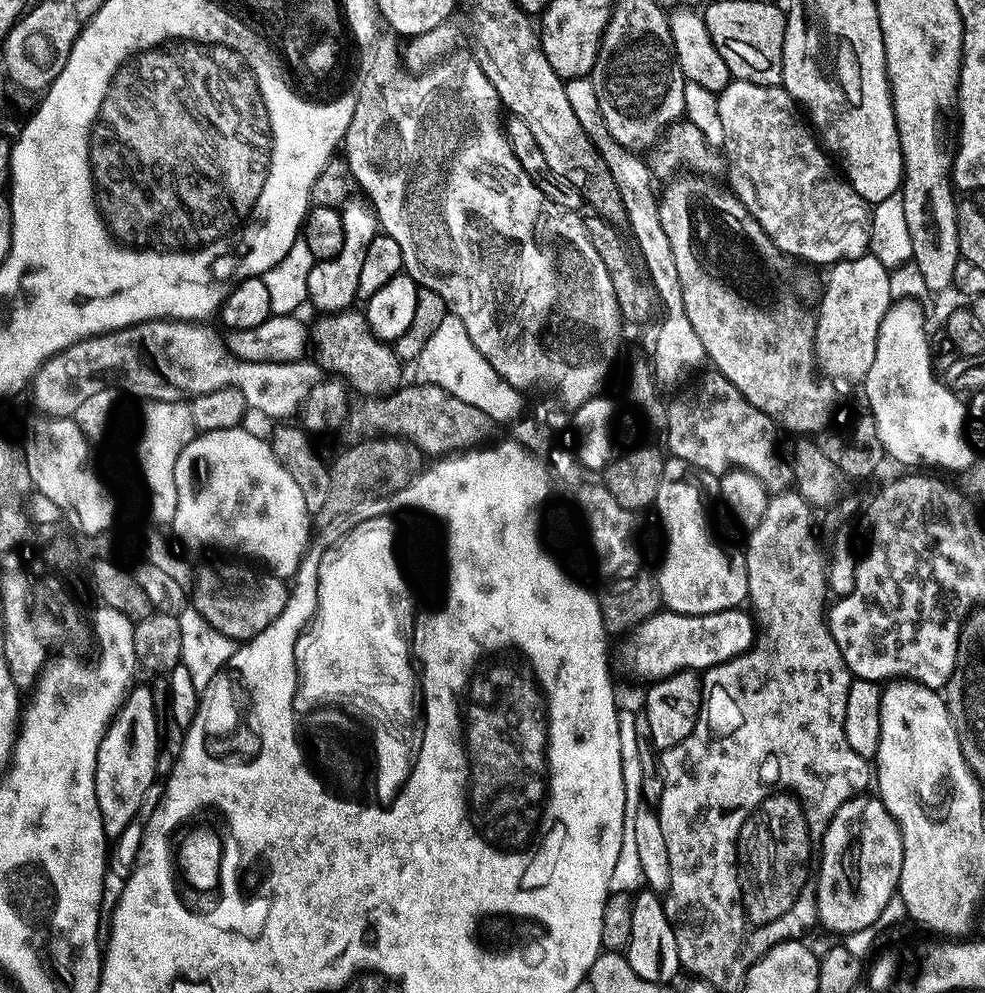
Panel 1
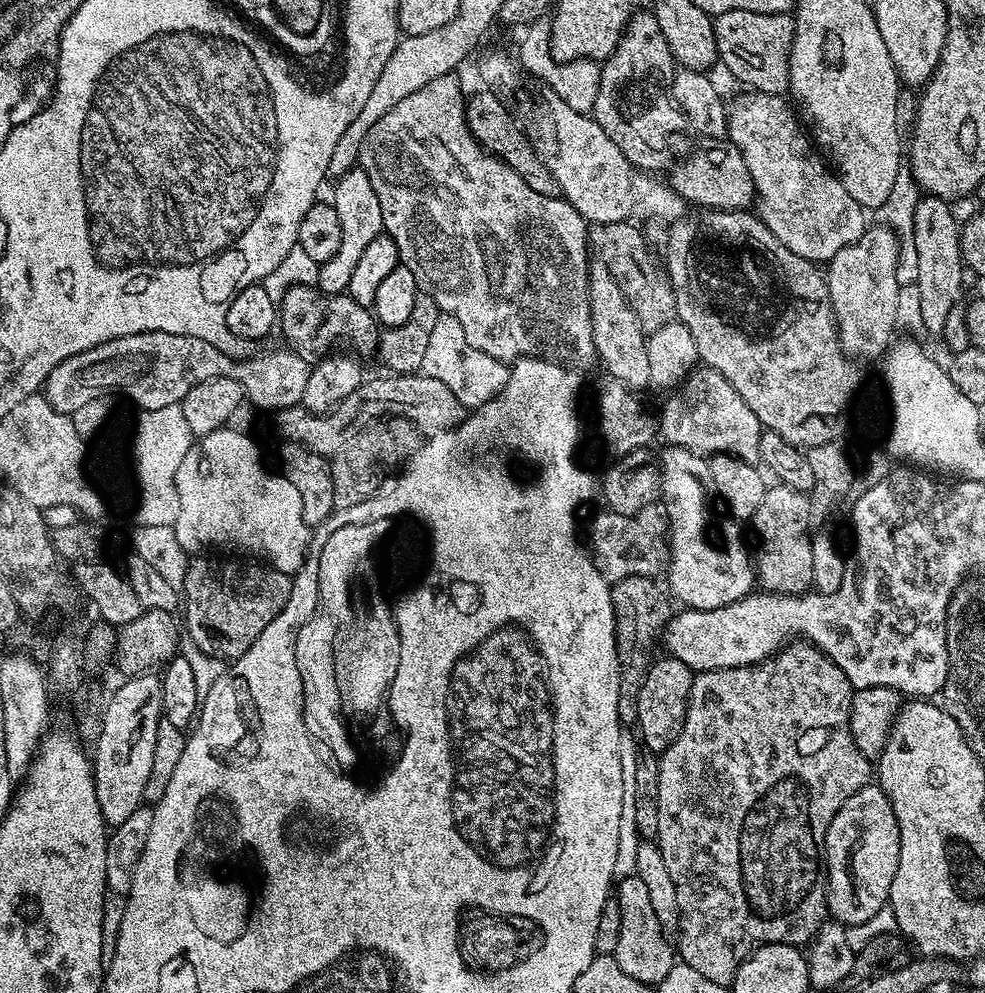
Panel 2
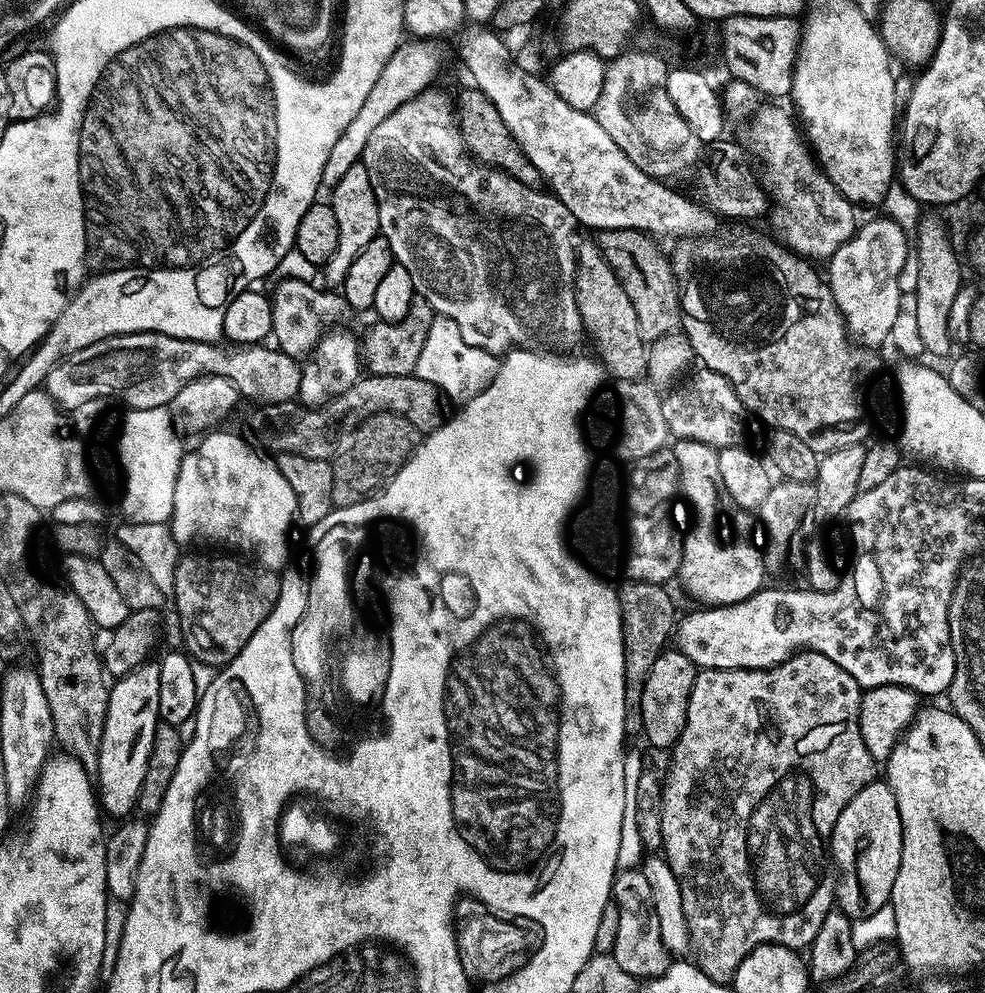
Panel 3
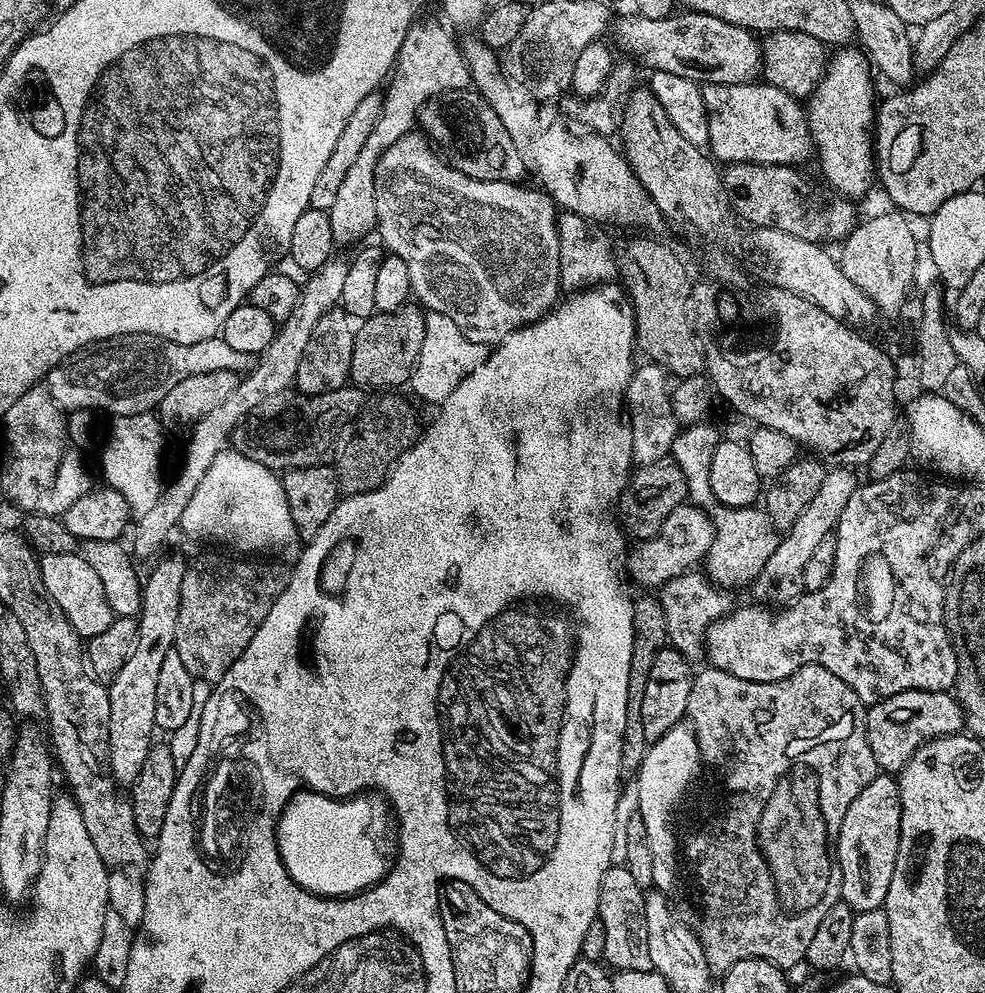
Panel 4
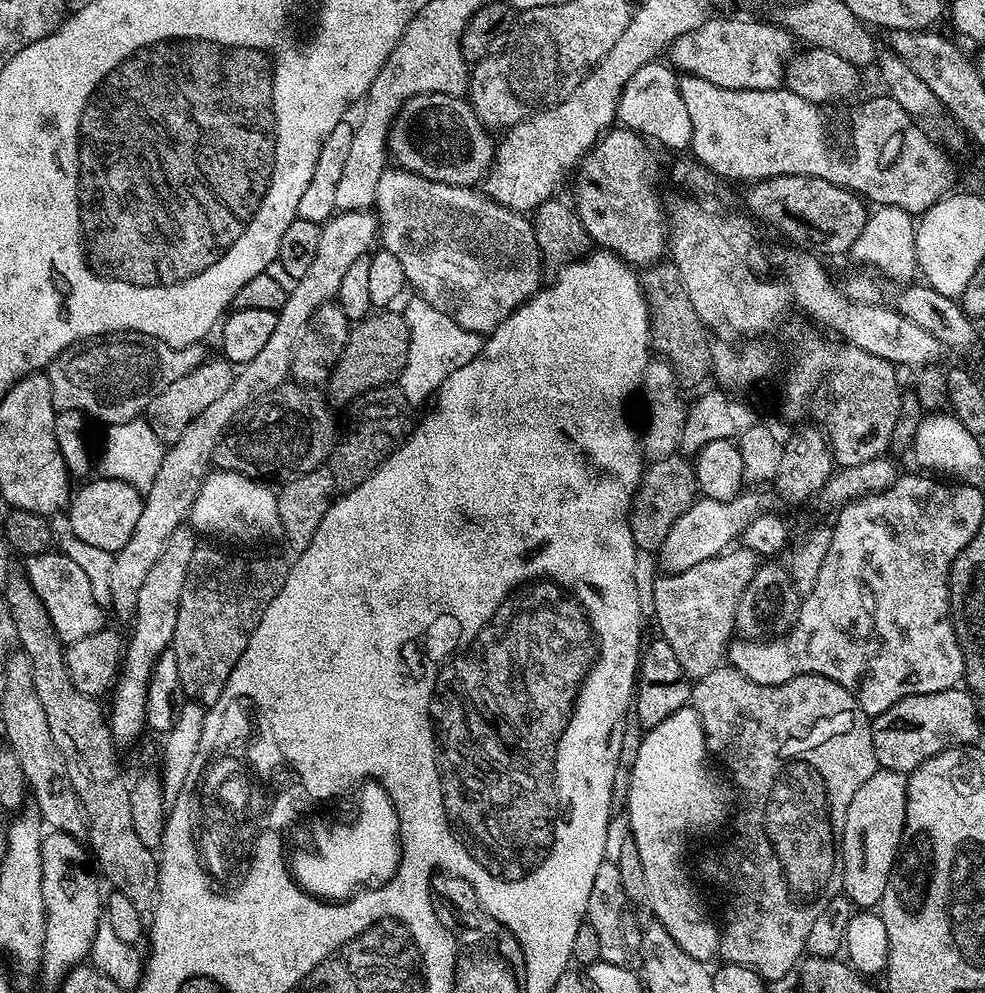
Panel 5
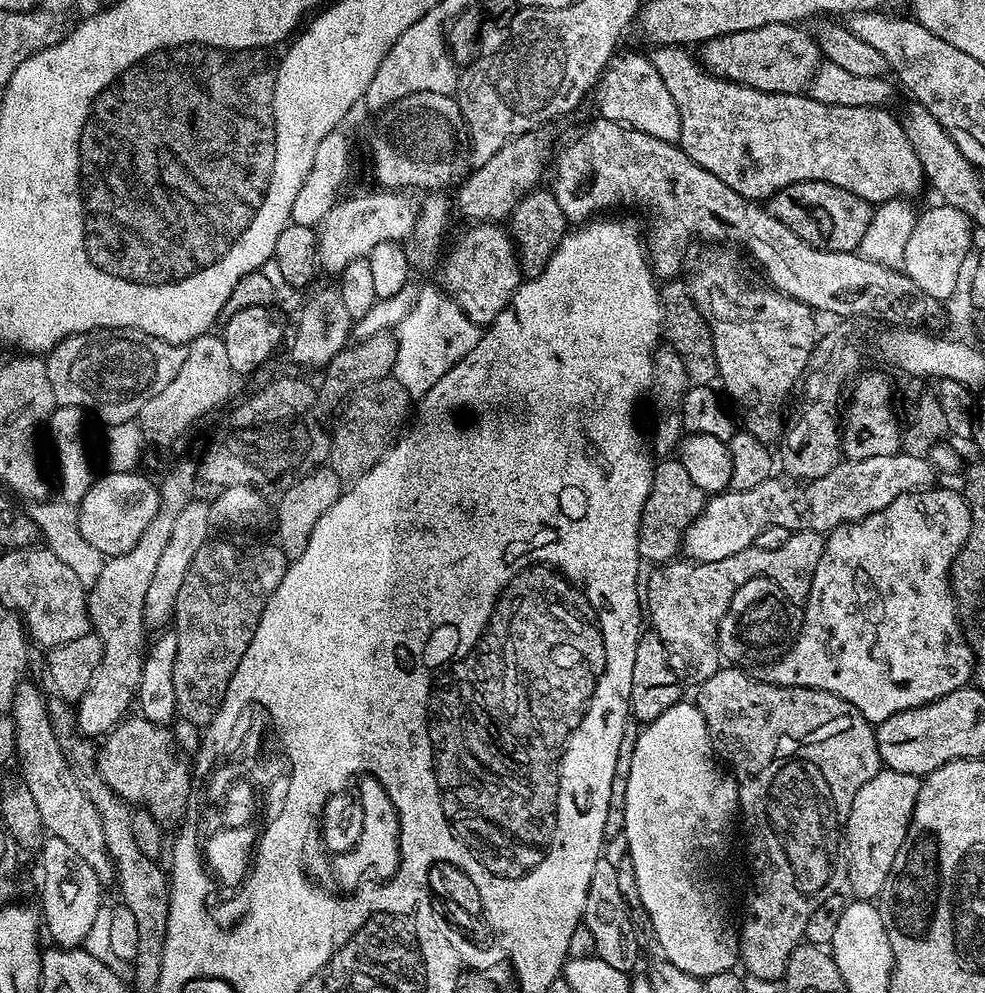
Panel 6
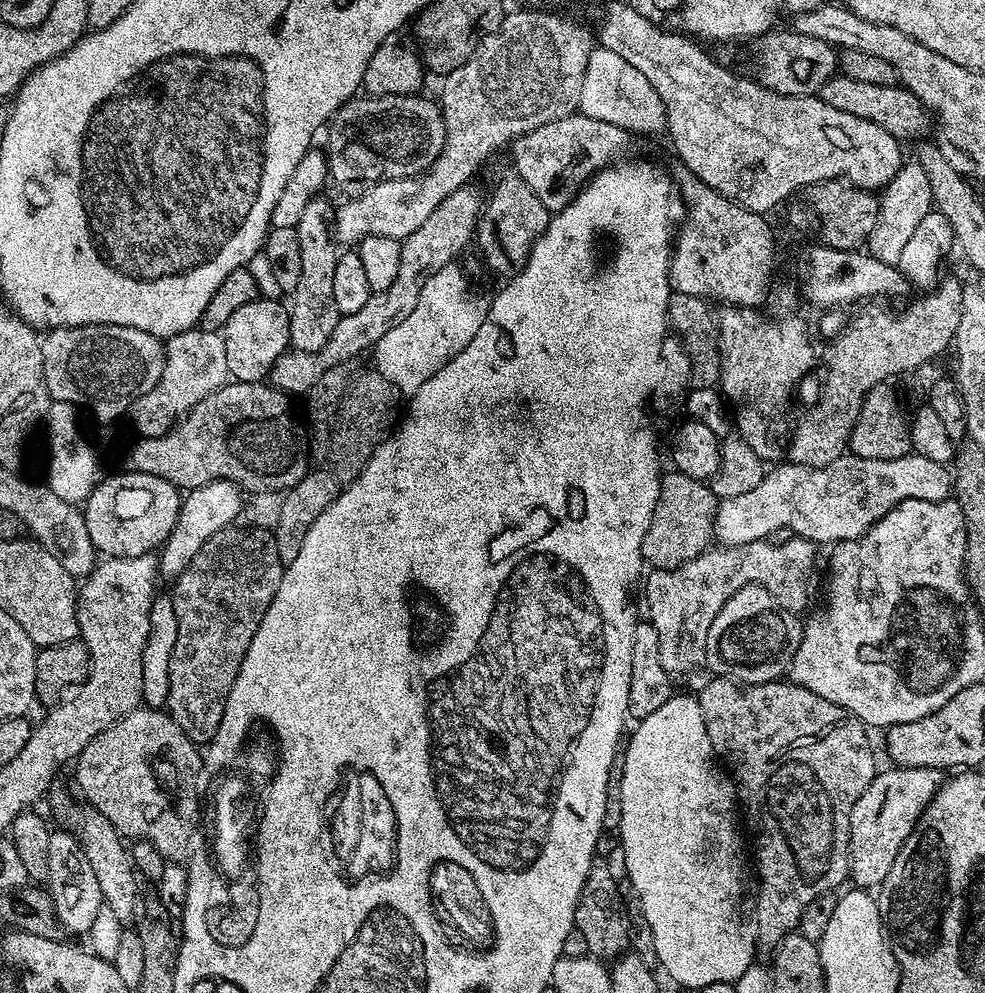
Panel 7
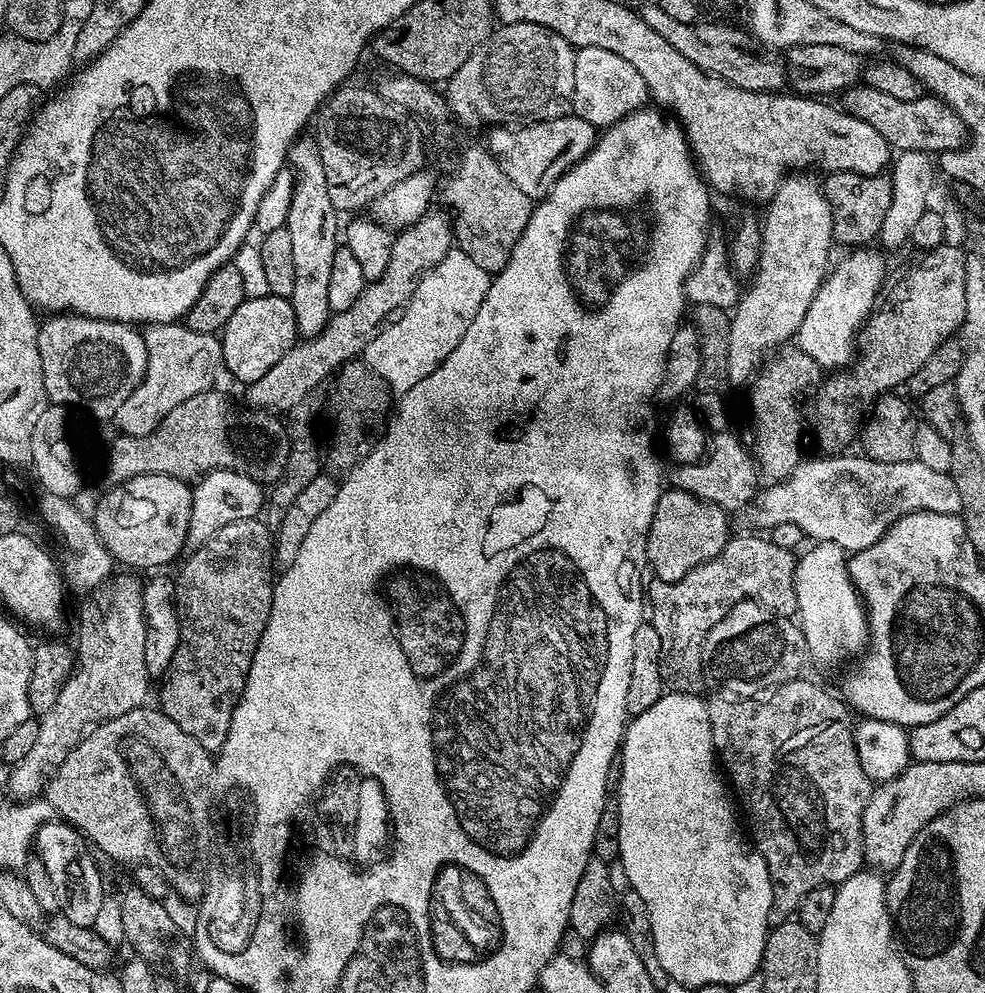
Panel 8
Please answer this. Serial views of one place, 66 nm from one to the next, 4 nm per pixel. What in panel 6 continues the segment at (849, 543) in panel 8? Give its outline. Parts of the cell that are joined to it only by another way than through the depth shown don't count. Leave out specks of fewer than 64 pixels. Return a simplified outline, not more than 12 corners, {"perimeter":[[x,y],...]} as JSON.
{"perimeter":[[923,456],[845,459],[807,482],[717,492],[684,531],[697,564],[758,534],[831,534],[933,483]]}

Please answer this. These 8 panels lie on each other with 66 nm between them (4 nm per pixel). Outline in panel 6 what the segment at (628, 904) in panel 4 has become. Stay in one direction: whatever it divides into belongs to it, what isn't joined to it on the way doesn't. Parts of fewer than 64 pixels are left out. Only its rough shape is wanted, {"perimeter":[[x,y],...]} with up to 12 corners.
{"perimeter":[[595,863],[581,921],[596,956],[631,973],[642,949],[618,887]]}

